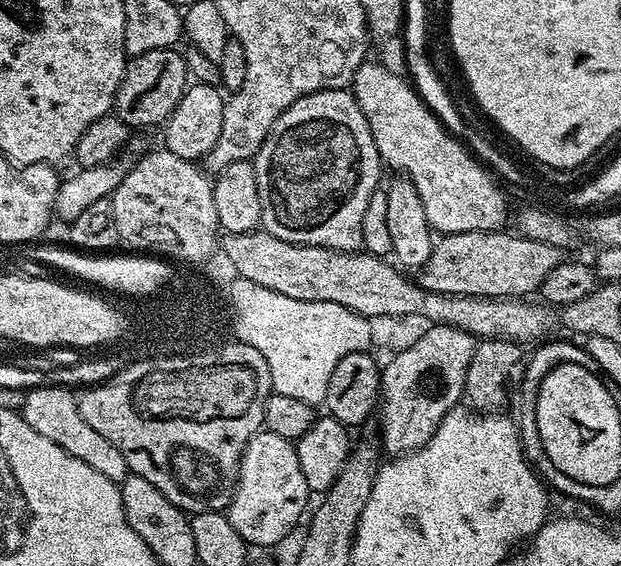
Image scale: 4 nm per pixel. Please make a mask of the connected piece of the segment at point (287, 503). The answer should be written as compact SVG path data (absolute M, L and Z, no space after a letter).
M261 429L246 444L240 457L236 490L226 511L238 536L252 548L278 545L299 524L304 509L306 514L308 498L310 491L306 476L302 476L302 468L298 465L295 445L287 438Z

